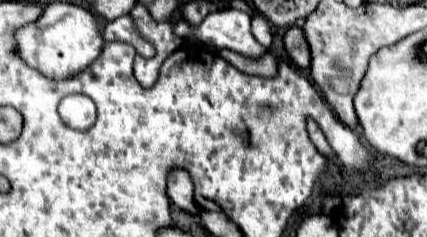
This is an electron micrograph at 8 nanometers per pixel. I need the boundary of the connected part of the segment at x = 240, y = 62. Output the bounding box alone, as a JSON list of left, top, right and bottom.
[215,49,278,77]

